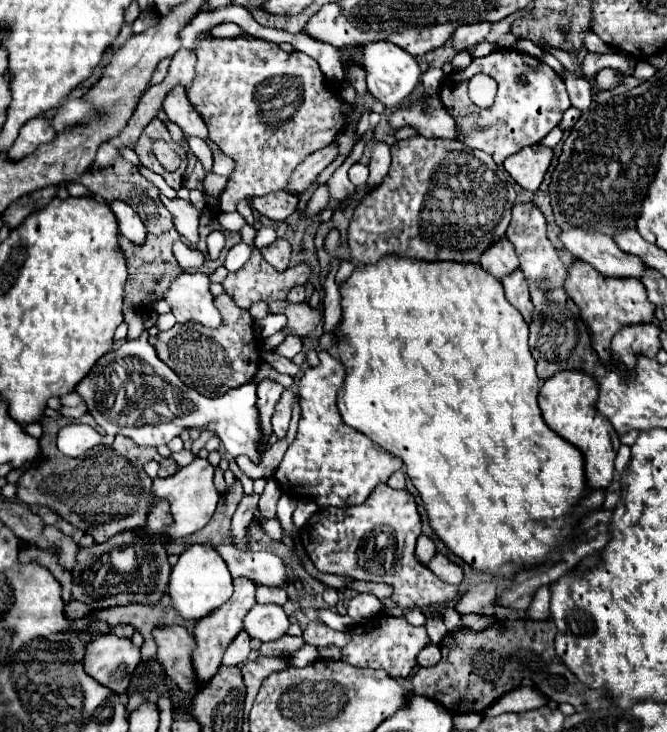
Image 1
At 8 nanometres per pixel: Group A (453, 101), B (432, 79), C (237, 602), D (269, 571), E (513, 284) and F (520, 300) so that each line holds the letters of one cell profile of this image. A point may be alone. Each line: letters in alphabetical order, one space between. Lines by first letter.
A
B
C
D
E F

